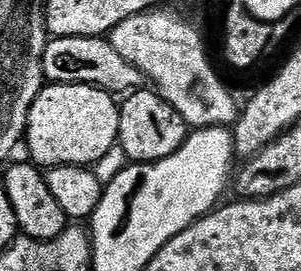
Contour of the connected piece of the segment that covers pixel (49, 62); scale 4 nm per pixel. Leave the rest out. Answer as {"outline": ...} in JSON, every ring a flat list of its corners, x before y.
{"outline":[[58,36,50,39,43,50,43,70,49,84,92,84,110,94,128,93,142,87,143,77,139,69,131,66,109,44,99,36]]}

